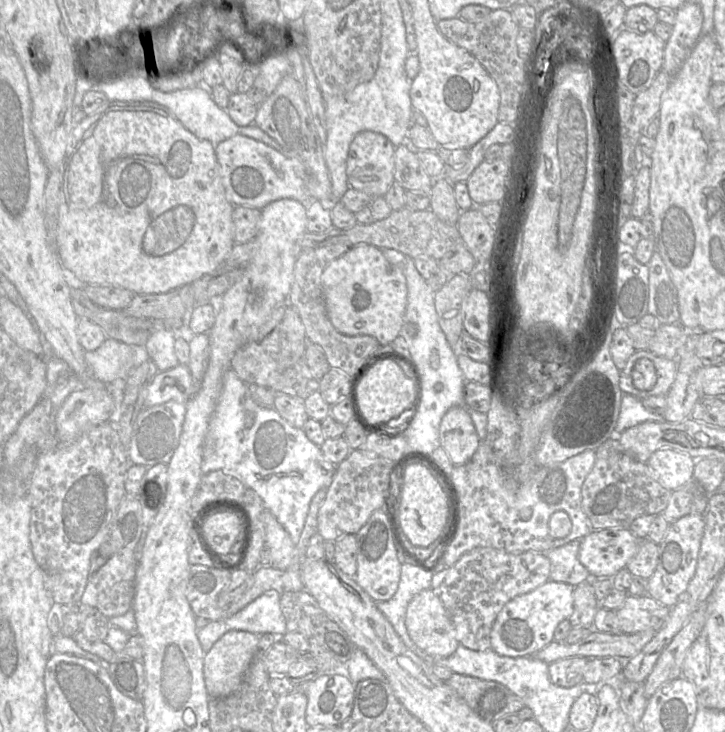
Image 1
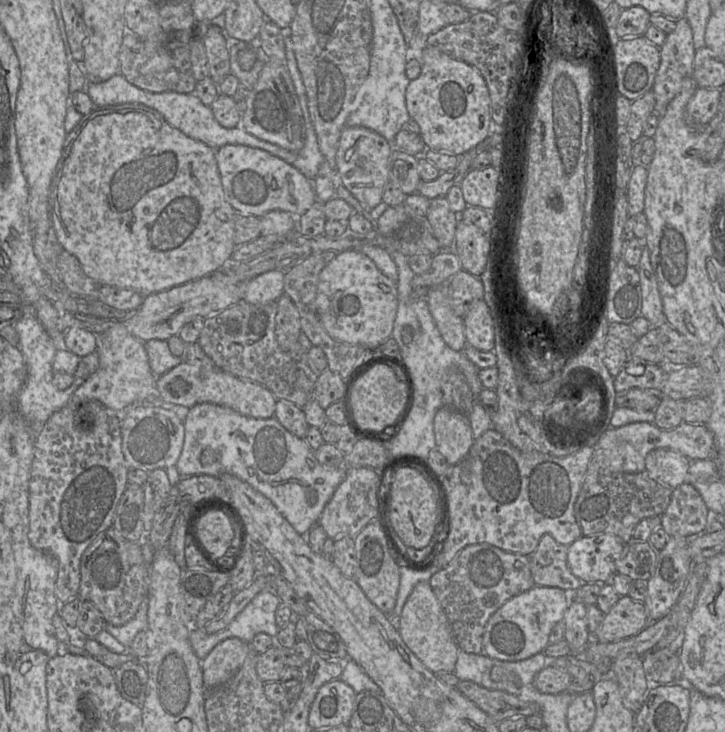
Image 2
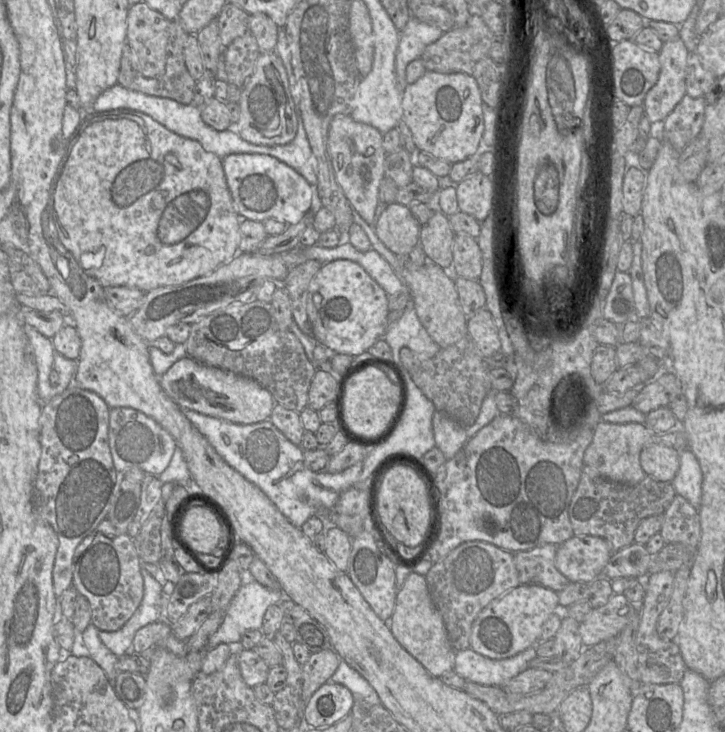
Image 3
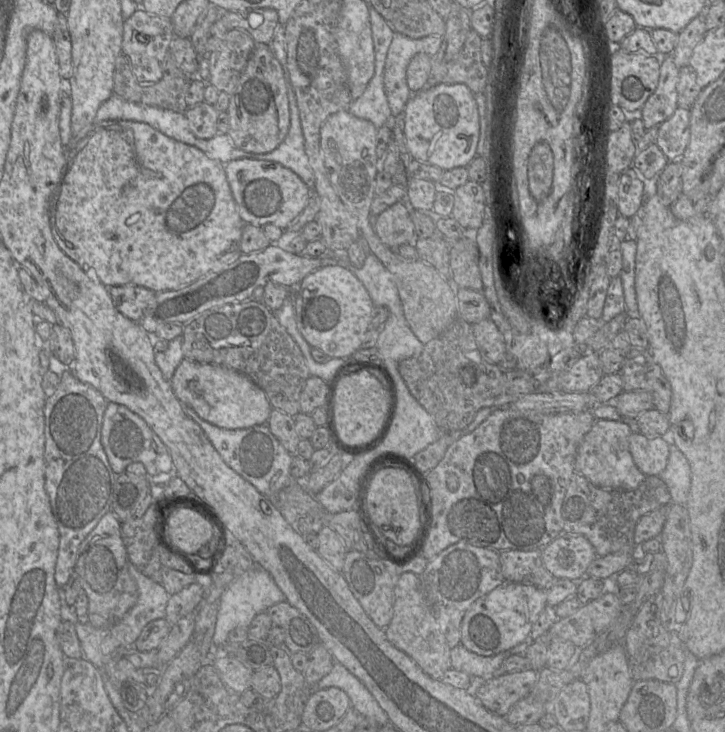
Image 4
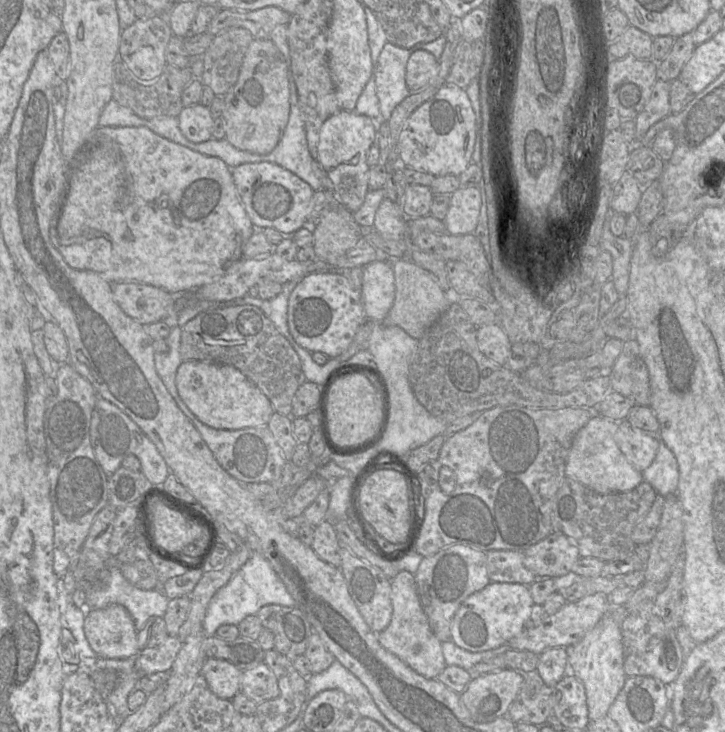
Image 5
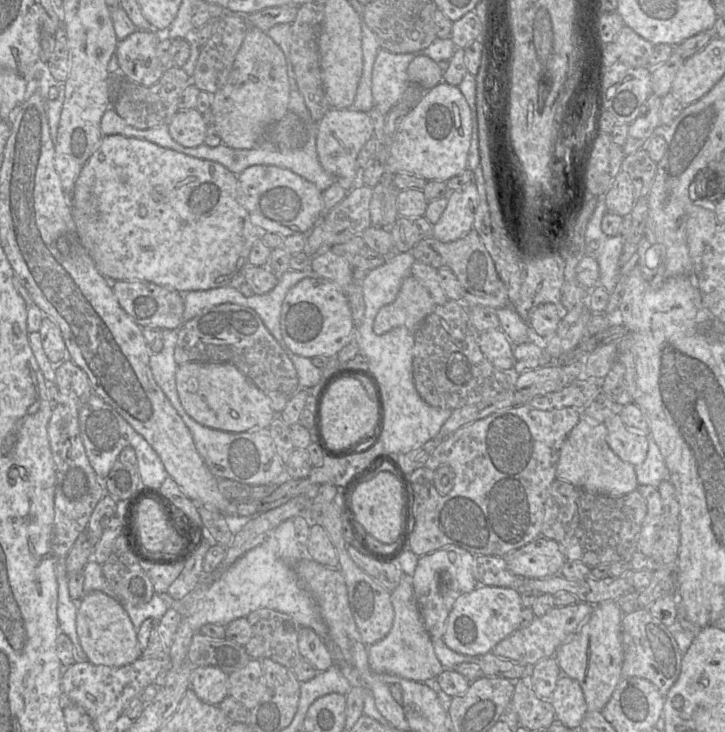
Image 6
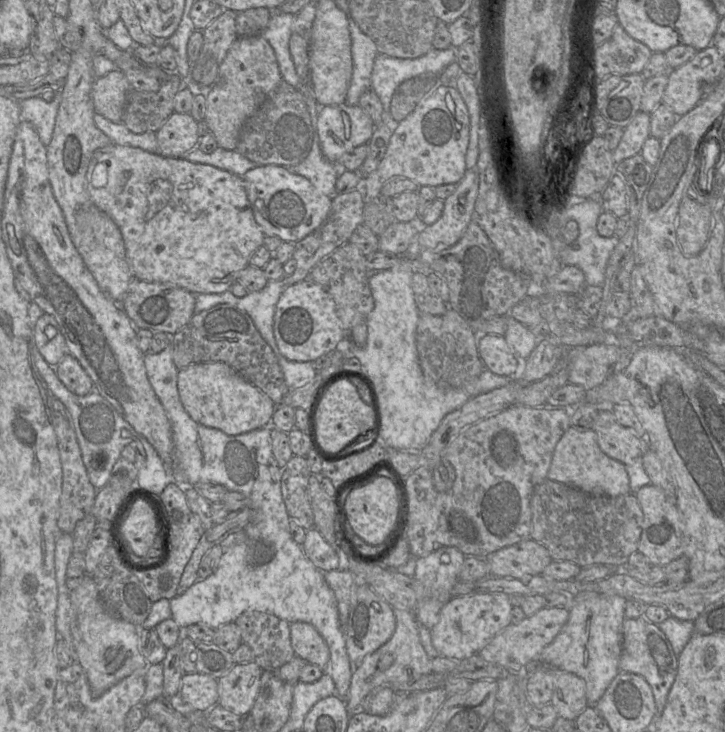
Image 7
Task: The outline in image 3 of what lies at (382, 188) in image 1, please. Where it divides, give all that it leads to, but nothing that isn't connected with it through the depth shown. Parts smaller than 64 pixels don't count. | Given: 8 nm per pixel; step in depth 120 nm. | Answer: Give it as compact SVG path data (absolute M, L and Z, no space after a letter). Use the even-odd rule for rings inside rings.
M336 115L330 122L327 138L327 152L335 178L352 208L368 224L374 226L374 214L379 202L379 186L385 176L384 161L387 156L383 145L383 134L376 128L354 121L349 115Z

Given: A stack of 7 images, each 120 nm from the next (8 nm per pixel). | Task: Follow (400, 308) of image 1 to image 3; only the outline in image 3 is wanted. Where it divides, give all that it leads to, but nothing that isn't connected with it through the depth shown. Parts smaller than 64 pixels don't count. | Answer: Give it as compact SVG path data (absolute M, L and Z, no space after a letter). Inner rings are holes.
M337 259L322 264L309 285L307 314L317 343L335 353L361 356L387 330L388 295L356 262Z

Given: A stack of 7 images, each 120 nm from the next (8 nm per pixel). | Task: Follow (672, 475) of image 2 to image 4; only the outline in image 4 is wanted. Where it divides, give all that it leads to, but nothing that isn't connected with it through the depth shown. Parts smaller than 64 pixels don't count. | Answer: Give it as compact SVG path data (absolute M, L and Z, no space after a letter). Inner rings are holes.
M639 431L629 437L629 450L638 469L646 476L658 476L670 454L669 444L662 437L650 438Z

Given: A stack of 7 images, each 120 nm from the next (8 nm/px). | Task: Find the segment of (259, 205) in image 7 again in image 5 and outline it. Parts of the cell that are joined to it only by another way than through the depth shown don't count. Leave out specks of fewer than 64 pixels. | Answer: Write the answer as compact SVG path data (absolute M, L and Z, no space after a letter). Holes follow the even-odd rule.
M268 162L246 163L232 168L232 178L247 215L257 230L274 228L285 237L308 223L314 190L283 167Z

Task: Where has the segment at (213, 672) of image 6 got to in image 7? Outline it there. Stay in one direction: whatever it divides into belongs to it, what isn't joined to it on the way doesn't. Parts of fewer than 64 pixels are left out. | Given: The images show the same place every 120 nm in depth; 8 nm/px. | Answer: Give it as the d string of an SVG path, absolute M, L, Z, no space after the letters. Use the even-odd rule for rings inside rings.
M184 674L179 695L190 709L208 711L219 705L218 679L207 674Z

